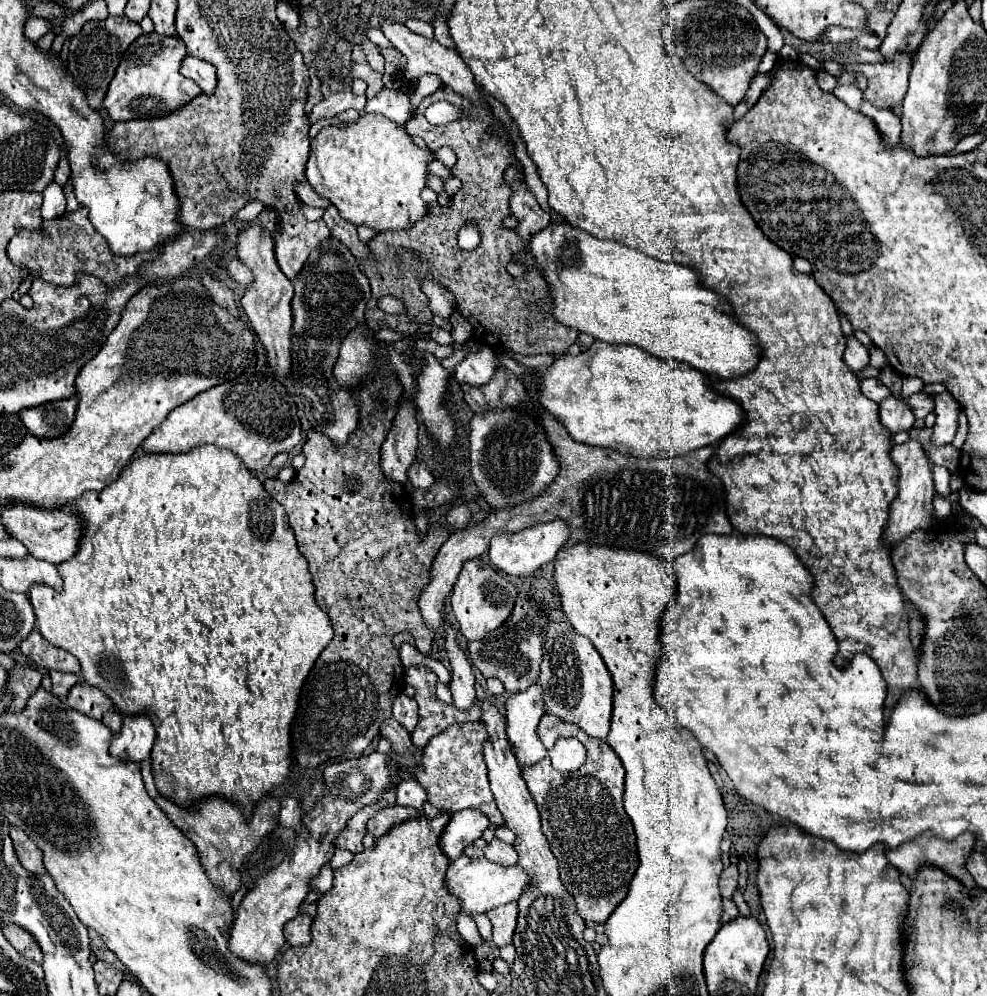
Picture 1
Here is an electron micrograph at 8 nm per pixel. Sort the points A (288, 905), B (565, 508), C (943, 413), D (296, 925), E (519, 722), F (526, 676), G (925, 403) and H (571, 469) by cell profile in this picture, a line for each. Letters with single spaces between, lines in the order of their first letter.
A
B H
C
D
E
F
G

